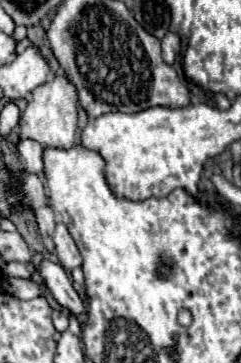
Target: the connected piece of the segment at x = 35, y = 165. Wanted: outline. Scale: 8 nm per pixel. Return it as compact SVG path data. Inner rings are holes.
M21 140L19 142L21 162L29 174L43 176L43 146L33 140Z

